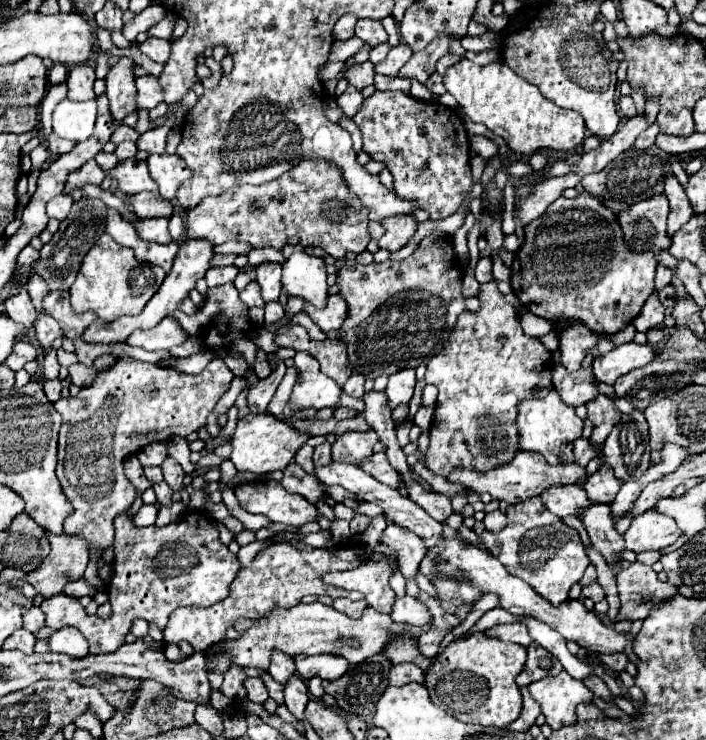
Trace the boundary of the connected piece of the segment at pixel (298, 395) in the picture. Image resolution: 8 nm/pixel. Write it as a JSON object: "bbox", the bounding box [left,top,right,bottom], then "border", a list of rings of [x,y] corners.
{"bbox":[290,353,342,409],"border":[[[296,353],[294,363],[298,369],[298,383],[294,385],[290,397],[292,407],[324,409],[336,407],[340,403],[342,389],[320,371],[318,361],[314,361],[310,353]]]}

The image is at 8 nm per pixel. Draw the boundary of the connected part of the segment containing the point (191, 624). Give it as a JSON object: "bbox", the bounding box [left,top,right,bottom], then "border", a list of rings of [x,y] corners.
{"bbox":[164,541,364,651],"border":[[[352,541],[338,545],[334,549],[316,549],[310,545],[302,547],[292,547],[290,543],[274,543],[262,549],[250,567],[244,567],[238,571],[236,579],[230,585],[230,593],[226,599],[210,605],[210,607],[182,607],[176,609],[170,615],[170,621],[164,629],[164,641],[166,643],[178,643],[178,641],[188,641],[194,651],[206,651],[210,645],[218,643],[228,627],[234,627],[240,617],[246,619],[258,619],[268,615],[274,609],[290,609],[300,603],[304,595],[330,595],[332,599],[338,597],[348,597],[348,599],[362,599],[364,595],[358,591],[344,591],[338,587],[330,587],[322,583],[322,573],[324,571],[346,571],[358,567],[362,561],[358,557],[358,543]]]}

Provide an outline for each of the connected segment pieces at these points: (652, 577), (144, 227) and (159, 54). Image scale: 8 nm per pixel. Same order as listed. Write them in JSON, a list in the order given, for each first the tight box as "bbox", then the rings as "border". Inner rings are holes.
[{"bbox":[616,563,678,621],"border":[[[632,563],[628,569],[620,571],[616,583],[622,603],[616,621],[644,621],[658,603],[678,595],[672,583],[660,581],[656,571],[642,563]]]},{"bbox":[136,219,174,245],"border":[[[150,219],[150,221],[140,221],[136,225],[136,231],[142,239],[146,241],[154,241],[154,243],[162,243],[168,245],[170,241],[174,241],[168,233],[168,219]]]},{"bbox":[140,37,170,63],"border":[[[148,37],[144,43],[140,43],[140,51],[148,55],[152,61],[166,63],[170,55],[170,41],[168,39],[158,39],[158,37]]]}]

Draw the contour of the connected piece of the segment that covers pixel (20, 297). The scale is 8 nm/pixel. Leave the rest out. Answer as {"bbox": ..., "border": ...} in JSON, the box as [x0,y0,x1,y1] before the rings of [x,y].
{"bbox":[4,283,36,325],"border":[[[22,283],[20,285],[20,293],[18,295],[10,295],[4,299],[4,307],[6,307],[6,313],[14,319],[14,321],[30,321],[30,325],[34,323],[36,319],[36,309],[30,301],[30,295],[28,295],[28,283]]]}

